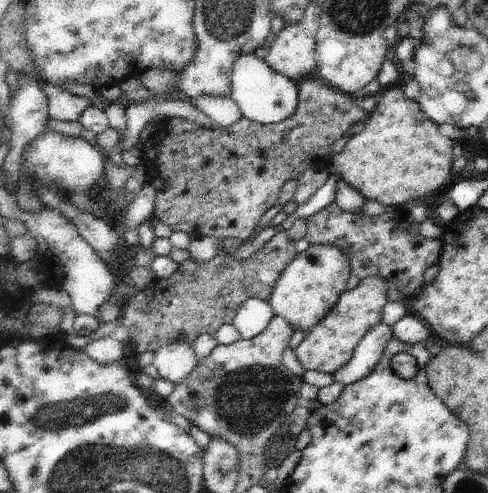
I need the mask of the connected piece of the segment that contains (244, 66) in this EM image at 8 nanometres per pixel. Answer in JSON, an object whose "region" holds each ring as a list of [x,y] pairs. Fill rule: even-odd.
{"region":[[[257,53],[246,55],[235,65],[235,89],[232,97],[241,105],[245,117],[256,122],[276,124],[295,115],[299,109],[302,93],[300,84],[287,74],[279,73],[266,59]]]}

